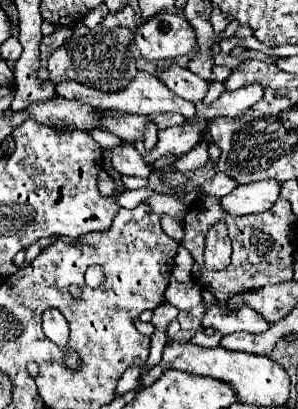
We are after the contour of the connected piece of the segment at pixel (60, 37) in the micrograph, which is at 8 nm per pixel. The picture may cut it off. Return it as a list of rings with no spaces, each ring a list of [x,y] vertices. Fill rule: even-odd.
[[[57,26],[54,32],[47,36],[47,41],[40,43],[40,62],[39,72],[41,78],[49,80],[49,72],[47,72],[47,58],[49,54],[54,52],[59,46],[63,45],[65,41],[69,40],[73,35],[73,29],[71,27],[59,27]]]

